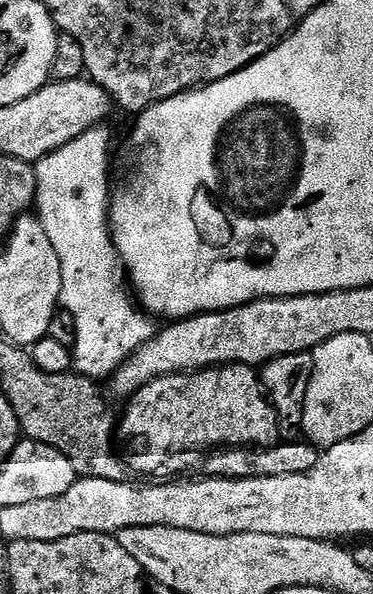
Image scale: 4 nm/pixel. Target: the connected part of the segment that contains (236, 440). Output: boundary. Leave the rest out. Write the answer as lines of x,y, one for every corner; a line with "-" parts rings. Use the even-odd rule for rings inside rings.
221,364
217,368
201,368
196,372
174,372
168,376
157,378
136,392
126,401
127,409
117,424
117,448
123,451
123,460
135,472
155,472
167,460
167,452
183,452
186,448
207,448
206,450
218,450
228,446
270,446
280,439
279,419
280,413
263,391
263,382
260,373
249,364

